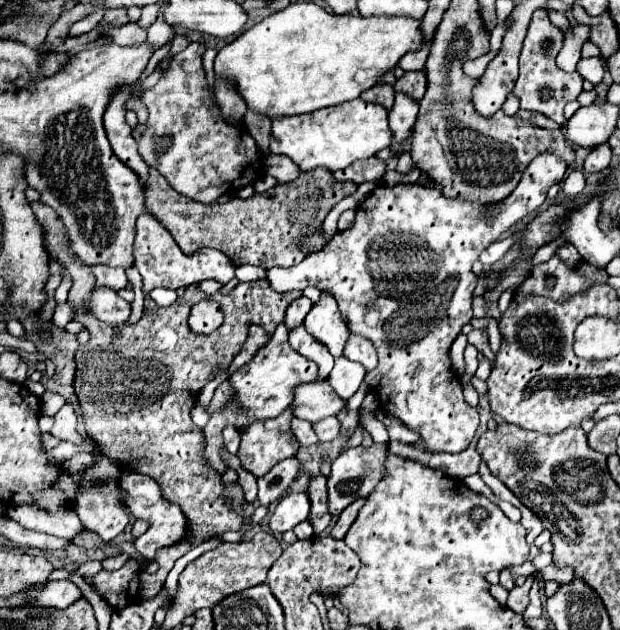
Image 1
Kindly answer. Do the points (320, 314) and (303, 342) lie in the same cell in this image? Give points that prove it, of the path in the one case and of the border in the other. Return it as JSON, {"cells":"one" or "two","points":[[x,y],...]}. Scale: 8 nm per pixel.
{"cells":"two","points":[[304,324],[307,331],[317,341],[322,341],[329,348],[334,358]]}

